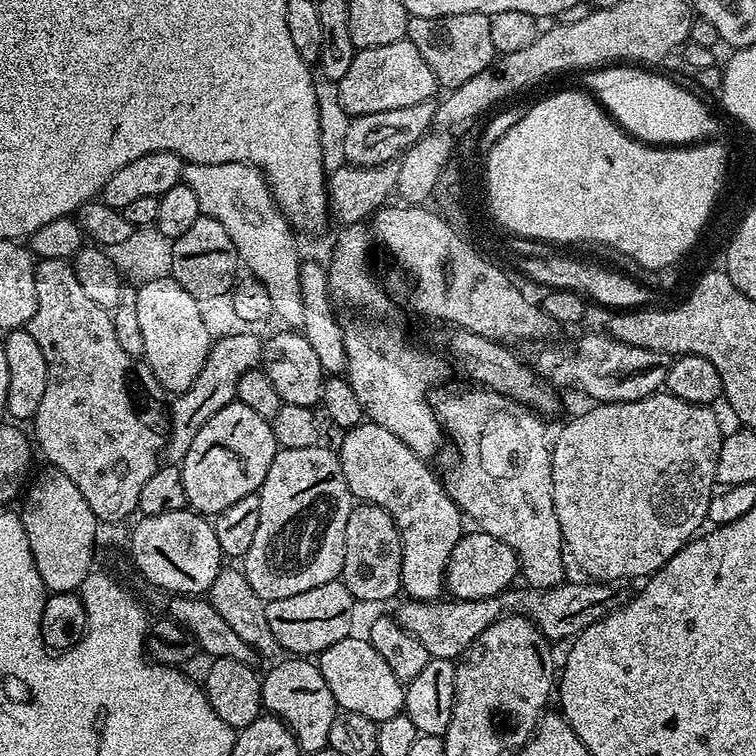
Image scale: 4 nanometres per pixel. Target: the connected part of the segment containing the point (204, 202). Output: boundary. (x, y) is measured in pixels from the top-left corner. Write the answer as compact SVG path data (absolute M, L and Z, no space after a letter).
M185 163L182 183L194 190L201 216L209 216L222 224L236 247L239 263L248 267L253 277L266 286L275 319L292 330L304 327L302 320L302 255L296 249L293 229L281 212L260 169L249 164Z

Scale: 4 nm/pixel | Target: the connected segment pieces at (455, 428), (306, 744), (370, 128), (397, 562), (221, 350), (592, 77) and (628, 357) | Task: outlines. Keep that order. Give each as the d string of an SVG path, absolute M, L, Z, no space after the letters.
M468 386L472 388L460 388L457 392L448 392L440 401L435 401L434 411L440 417L441 425L446 429L447 435L450 437L450 444L456 447L456 461L449 466L445 472L442 472L442 483L444 488L450 494L450 498L458 507L461 513L469 521L472 520L477 529L486 534L494 534L494 538L498 538L498 542L506 542L506 546L510 546L510 550L514 550L517 560L520 562L520 572L522 573L529 585L534 588L556 588L559 584L565 583L564 576L564 556L566 560L566 549L564 547L564 539L562 538L562 530L558 526L558 514L554 510L554 494L552 493L552 450L550 447L550 436L544 433L545 421L541 419L537 413L533 412L525 404L519 404L518 401L512 400L509 396L495 392L490 388L483 386Z
M308 658L284 659L276 662L281 664L274 665L268 673L263 673L260 681L263 707L284 721L294 734L301 753L311 754L314 750L328 747L330 726L336 717L338 705L334 694L330 694L330 686L326 686L326 678L322 678L319 663Z
M437 101L418 102L418 106L406 106L402 110L382 110L378 114L362 114L353 116L344 128L344 156L348 164L356 164L359 168L373 168L379 164L390 164L399 161L404 151L414 146L433 127L436 118Z
M355 505L347 519L341 583L359 603L384 602L401 591L402 544L396 523L380 507Z
M255 331L236 332L233 336L224 336L213 343L208 351L208 357L198 378L189 386L187 392L179 393L176 401L170 404L170 427L168 429L168 443L166 445L166 456L169 461L179 462L184 459L190 442L194 442L194 434L210 422L218 410L222 410L227 404L236 400L236 387L250 368L257 367L262 360L262 340L255 336Z
M604 66L599 70L585 70L574 78L574 90L588 90L592 94L590 100L604 100L616 116L624 122L622 128L626 130L628 140L640 140L646 148L650 148L654 142L692 142L696 144L706 144L714 142L720 128L716 125L716 116L699 100L701 97L695 91L687 92L680 84L675 84L672 80L667 80L664 76L659 76L656 70L649 70L644 66Z
M600 332L586 333L569 348L537 347L540 349L536 357L531 357L530 363L542 379L549 380L557 389L573 388L589 396L592 402L601 404L634 402L638 398L653 396L667 385L673 357L658 350L642 350L642 346L618 342L613 336Z

